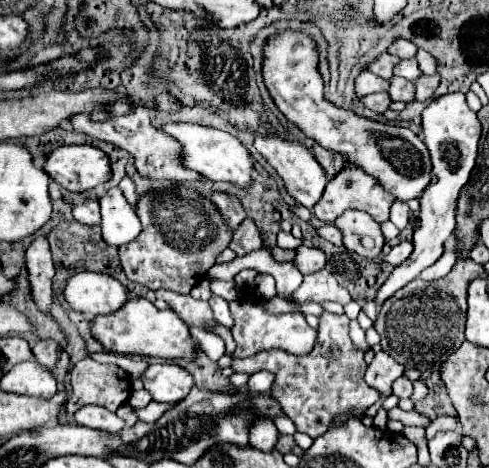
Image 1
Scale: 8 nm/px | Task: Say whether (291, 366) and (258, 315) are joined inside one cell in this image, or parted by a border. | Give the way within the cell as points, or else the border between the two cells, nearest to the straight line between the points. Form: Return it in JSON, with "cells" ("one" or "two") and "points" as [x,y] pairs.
{"cells":"two","points":[[233,359],[255,356],[258,352],[271,349],[283,350],[297,357],[307,356],[307,353],[314,349],[315,341],[317,341],[317,329]]}

